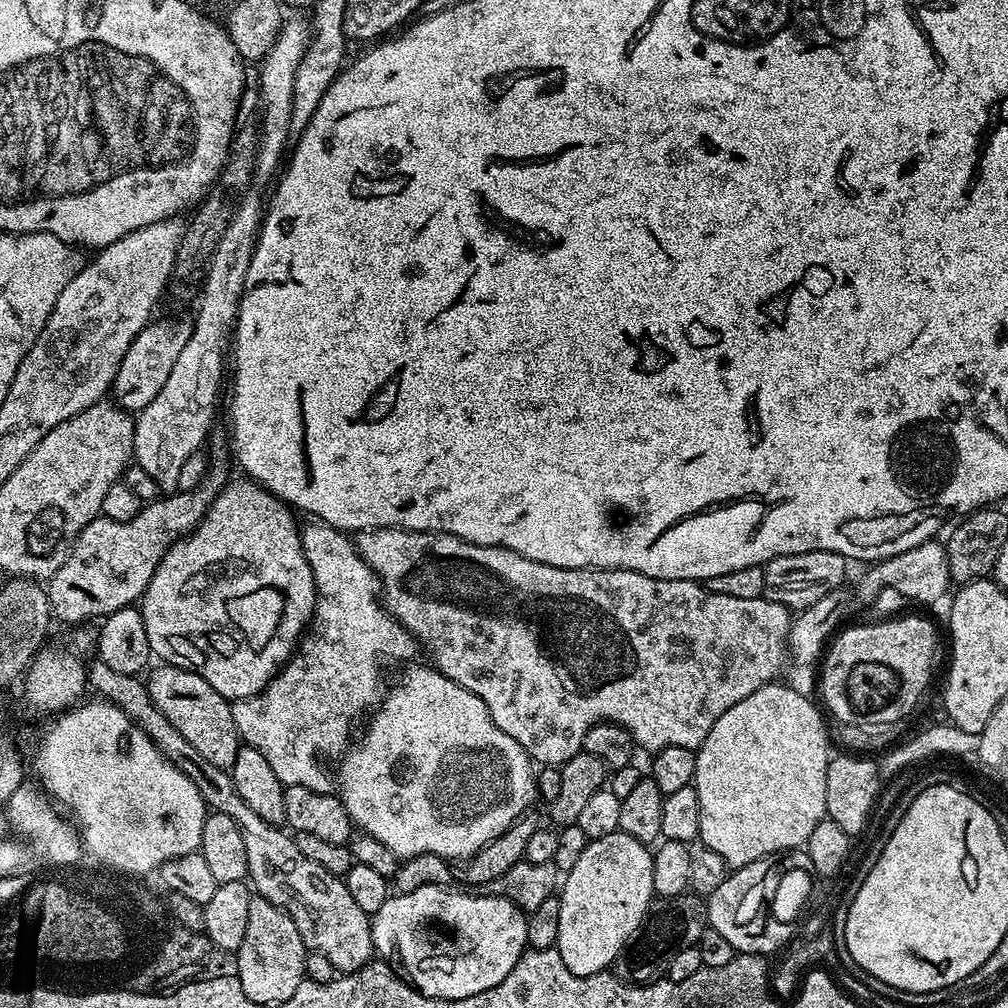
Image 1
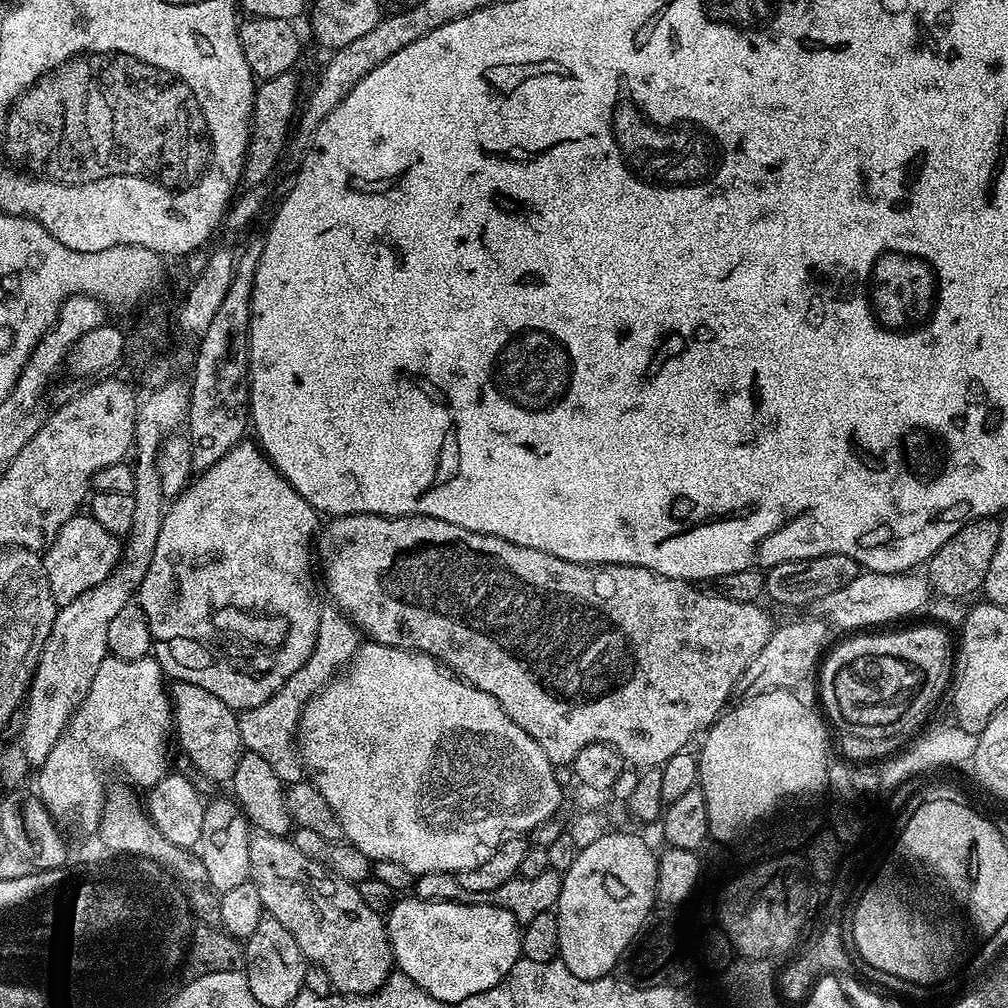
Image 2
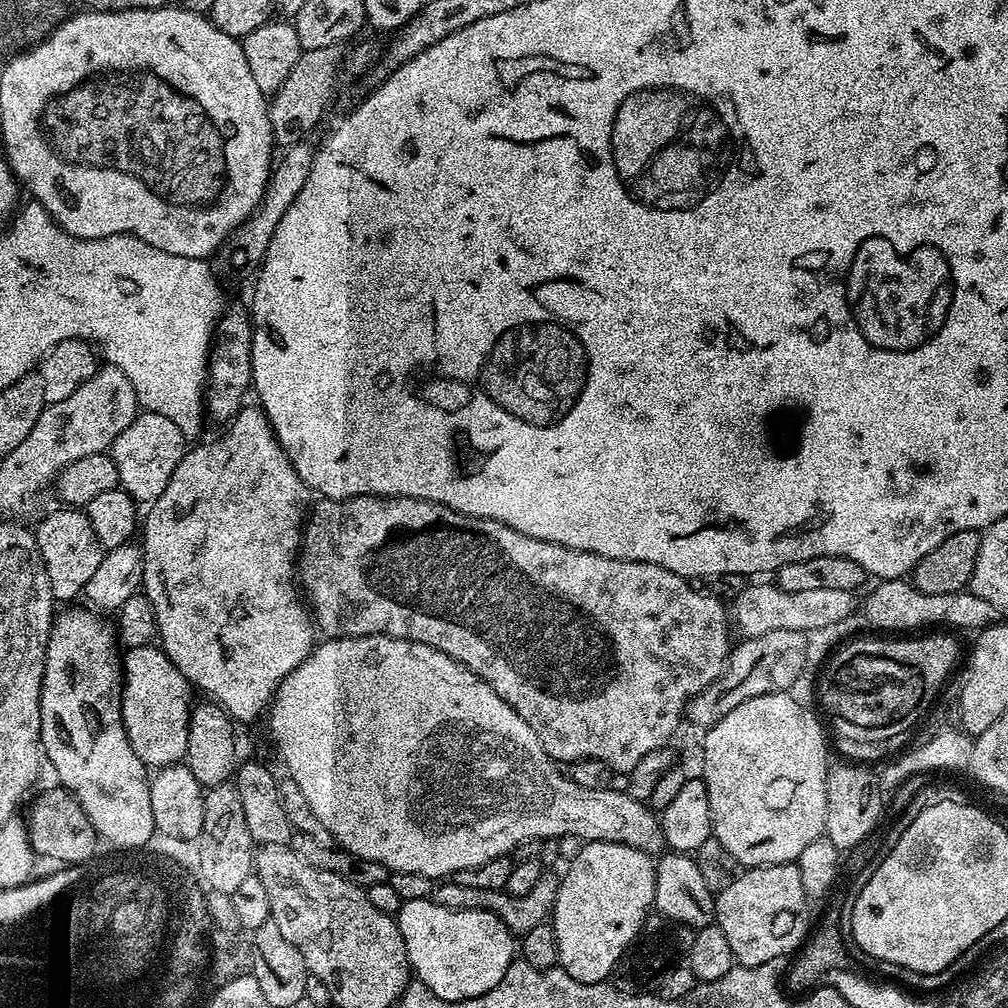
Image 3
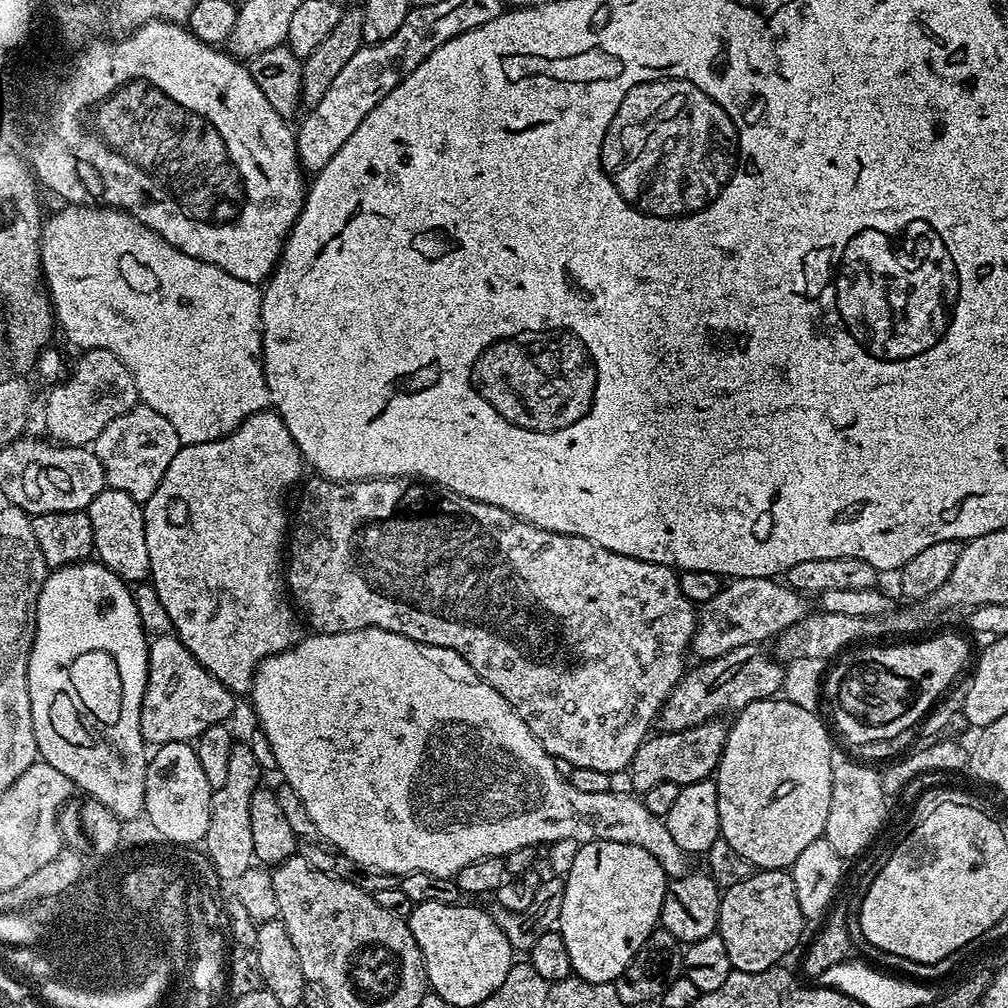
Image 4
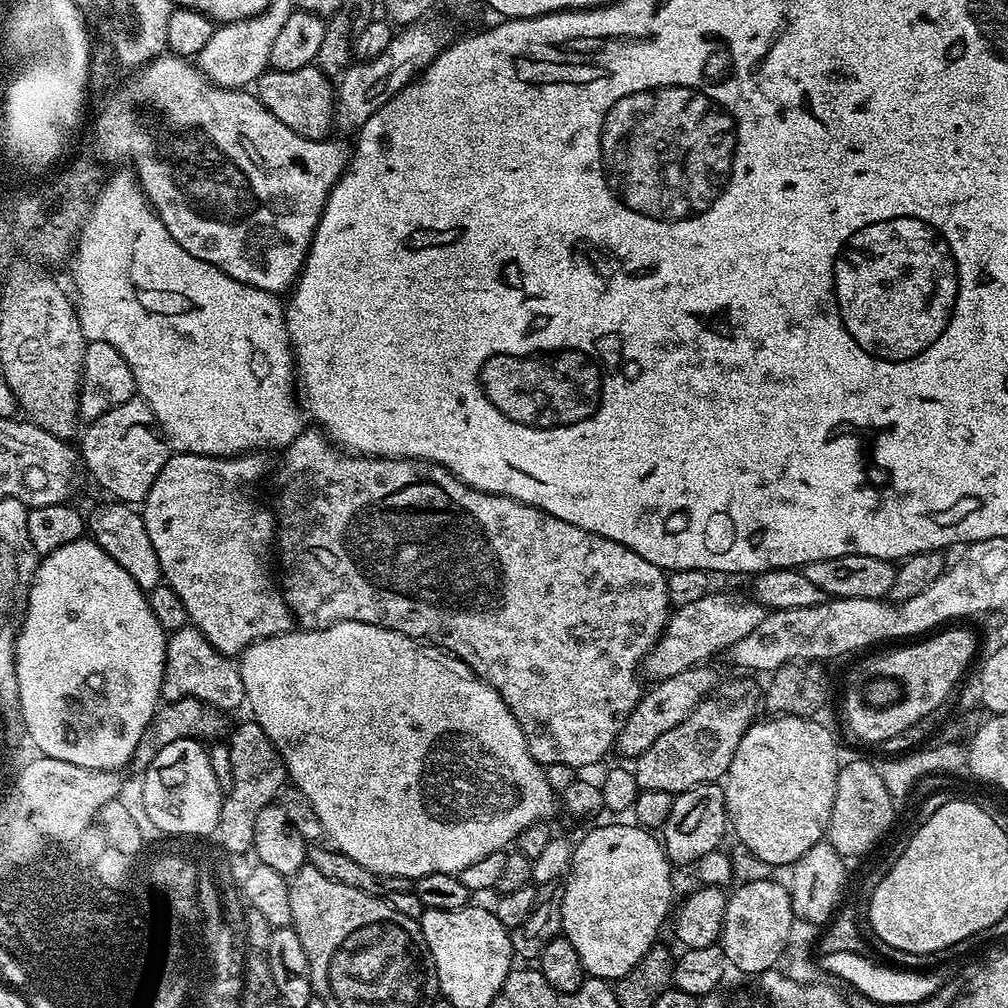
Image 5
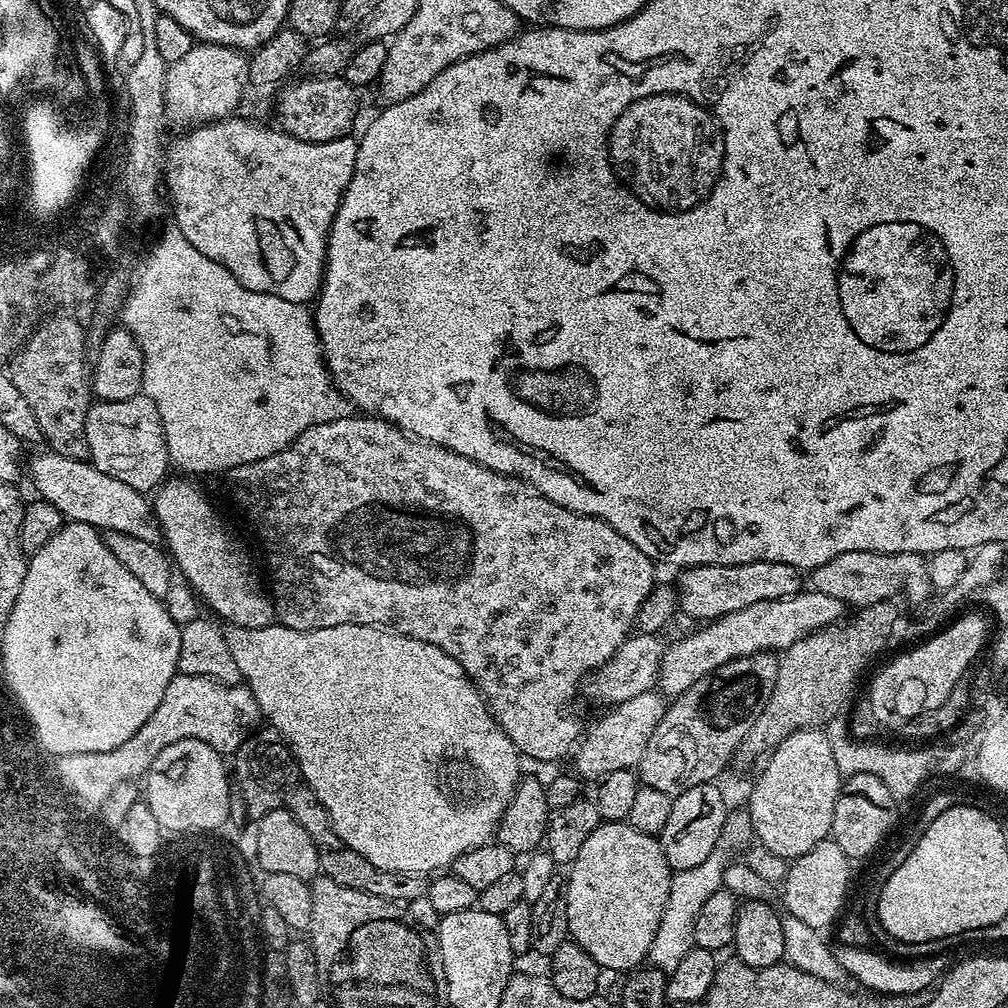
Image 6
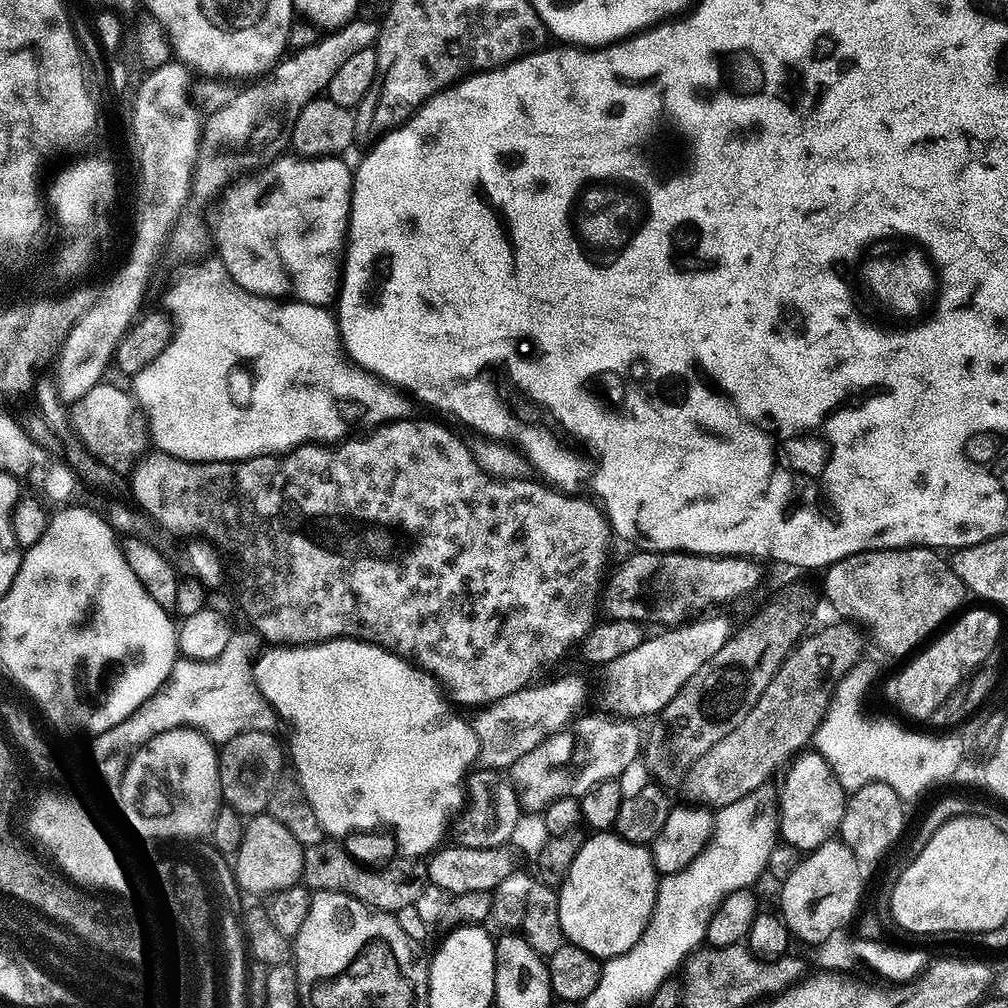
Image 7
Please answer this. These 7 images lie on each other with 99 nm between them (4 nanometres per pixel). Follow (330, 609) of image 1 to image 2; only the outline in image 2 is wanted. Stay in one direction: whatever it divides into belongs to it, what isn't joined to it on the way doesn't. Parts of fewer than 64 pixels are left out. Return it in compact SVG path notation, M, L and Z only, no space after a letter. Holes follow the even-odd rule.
M336 614L333 620L321 618L318 622L316 645L308 661L273 696L262 702L262 706L245 708L237 715L238 734L245 749L258 754L258 758L266 761L285 785L297 784L306 776L304 763L301 762L300 753L296 749L300 715L304 713L309 700L347 665L361 643L361 633L347 616Z

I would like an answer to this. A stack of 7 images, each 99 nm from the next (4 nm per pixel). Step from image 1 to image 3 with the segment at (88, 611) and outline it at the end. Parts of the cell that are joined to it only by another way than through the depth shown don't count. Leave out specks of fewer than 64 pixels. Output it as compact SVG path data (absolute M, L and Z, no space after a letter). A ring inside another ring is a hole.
M60 506L40 525L35 525L34 531L42 562L46 566L46 578L50 578L53 597L57 601L79 597L90 578L94 578L94 570L98 570L106 551L94 534L94 526L90 526L87 511L76 506Z

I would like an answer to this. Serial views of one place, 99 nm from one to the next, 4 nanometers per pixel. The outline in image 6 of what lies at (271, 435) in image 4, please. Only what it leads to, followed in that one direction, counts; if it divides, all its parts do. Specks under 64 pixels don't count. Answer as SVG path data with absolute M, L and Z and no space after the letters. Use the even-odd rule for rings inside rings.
M173 478L165 479L164 483L160 485L159 488L155 489L154 497L155 498L151 501L151 508L153 512L155 513L155 519L156 522L160 524L161 528L161 534L163 536L163 547L166 549L166 552L168 556L170 557L175 571L177 573L180 572L182 575L183 583L187 584L189 588L192 589L193 592L196 593L197 596L200 597L203 607L205 609L208 608L213 617L219 618L221 621L233 624L234 626L242 626L243 628L261 628L262 626L266 626L267 624L273 623L274 620L274 605L270 599L269 593L266 591L265 585L262 583L261 577L260 580L258 577L256 577L256 572L254 569L252 569L252 560L250 557L247 556L246 553L243 552L242 549L240 549L240 544L238 541L235 540L234 537L231 536L230 533L228 533L228 528L226 525L224 525L224 520L222 517L219 516L218 513L215 512L214 509L212 509L212 504L210 501L207 500L206 497L204 497L204 492L202 489L199 488L196 483L193 482L191 479L188 478L180 478L184 480L172 480Z

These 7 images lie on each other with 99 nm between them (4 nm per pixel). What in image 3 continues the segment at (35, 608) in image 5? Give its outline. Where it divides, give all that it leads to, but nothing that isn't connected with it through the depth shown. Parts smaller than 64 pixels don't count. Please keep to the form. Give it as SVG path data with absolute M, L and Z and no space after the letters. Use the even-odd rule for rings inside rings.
M72 608L69 612L64 612L55 617L52 625L52 633L48 639L48 649L44 655L44 677L42 678L42 690L40 691L40 742L42 745L43 755L52 763L52 768L56 771L56 776L61 785L64 788L69 789L80 801L81 806L85 810L89 821L93 824L93 828L96 831L101 841L106 837L111 836L112 840L116 838L122 838L126 832L124 832L124 818L122 816L122 804L126 806L132 806L132 810L140 810L142 812L142 841L151 832L151 826L154 824L154 810L152 809L152 780L150 779L150 768L147 764L144 764L140 760L135 750L131 748L130 738L128 737L128 731L124 729L124 723L122 722L122 710L120 709L120 693L122 691L122 656L118 649L118 632L111 623L108 624L103 620L105 617L101 615L99 611L87 610L83 612L80 608Z

